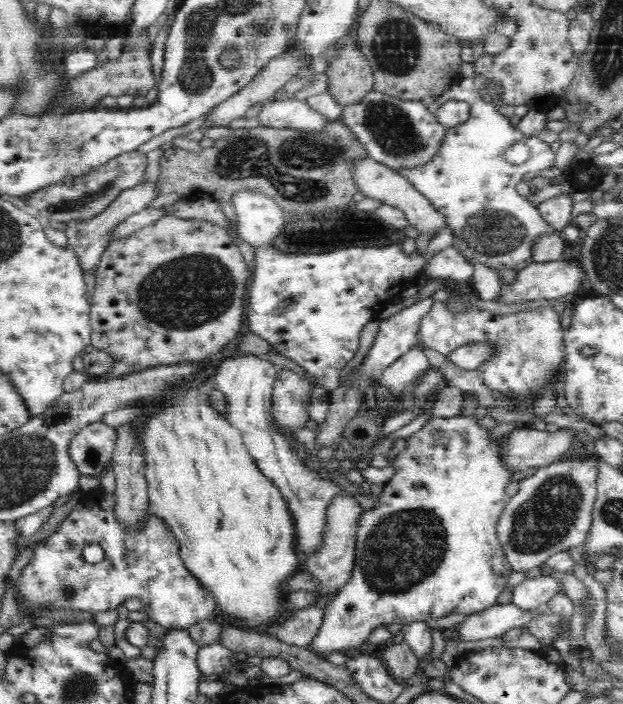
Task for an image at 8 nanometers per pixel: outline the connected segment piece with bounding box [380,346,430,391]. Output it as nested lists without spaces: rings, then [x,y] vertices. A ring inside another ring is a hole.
[[[420,346],[412,347],[384,370],[380,384],[392,385],[395,391],[414,377],[424,374],[429,366],[424,350]]]

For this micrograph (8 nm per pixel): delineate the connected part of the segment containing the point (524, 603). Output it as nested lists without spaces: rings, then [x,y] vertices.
[[[542,575],[528,578],[511,588],[511,604],[526,614],[541,611],[558,589],[559,584],[553,578]]]

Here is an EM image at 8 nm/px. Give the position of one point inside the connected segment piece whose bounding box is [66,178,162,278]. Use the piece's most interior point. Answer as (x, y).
(90, 241)

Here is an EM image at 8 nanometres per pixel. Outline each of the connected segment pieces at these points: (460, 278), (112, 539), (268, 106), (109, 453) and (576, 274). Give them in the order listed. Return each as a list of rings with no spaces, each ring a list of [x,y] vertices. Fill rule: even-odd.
[[[453,246],[440,250],[428,260],[426,274],[430,279],[448,281],[452,284],[470,284],[474,266],[464,259]]]
[[[101,492],[98,502],[92,502],[90,508],[82,501],[78,503],[68,517],[59,524],[56,532],[36,546],[31,562],[22,570],[17,580],[18,597],[16,597],[17,616],[21,622],[30,622],[33,627],[36,620],[46,612],[76,612],[86,614],[102,614],[118,610],[126,600],[134,598],[143,604],[151,620],[161,624],[168,630],[188,630],[204,620],[208,620],[218,611],[216,595],[202,585],[202,581],[183,565],[177,550],[177,543],[163,522],[150,514],[150,522],[146,530],[138,538],[129,538],[117,525],[113,517],[115,497]],[[90,544],[99,544],[104,552],[104,560],[91,564],[84,560],[84,548]],[[133,552],[135,559],[128,563],[122,555]]]
[[[294,97],[287,100],[274,98],[264,101],[255,116],[260,127],[297,128],[303,130],[321,129],[328,120],[308,105]]]
[[[102,421],[85,426],[68,443],[68,454],[80,476],[98,477],[112,463],[117,429]]]
[[[554,262],[551,264],[533,265],[528,269],[517,273],[512,280],[500,281],[501,286],[494,298],[494,304],[504,304],[504,306],[520,306],[526,302],[542,302],[542,300],[561,300],[568,294],[578,292],[580,285],[586,281],[584,270],[580,264],[572,262]]]

